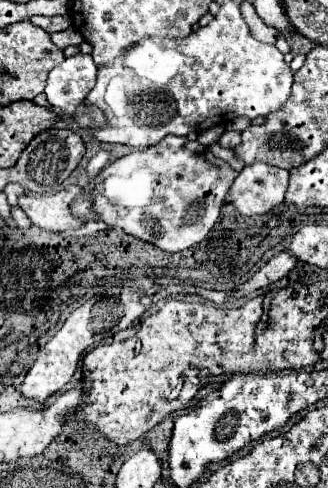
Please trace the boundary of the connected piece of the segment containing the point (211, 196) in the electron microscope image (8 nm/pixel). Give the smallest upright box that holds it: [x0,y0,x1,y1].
[92,135,238,253]

